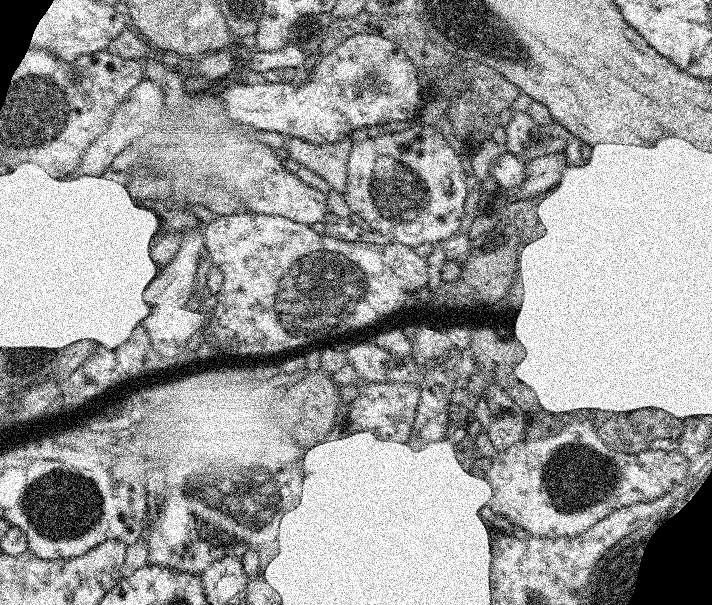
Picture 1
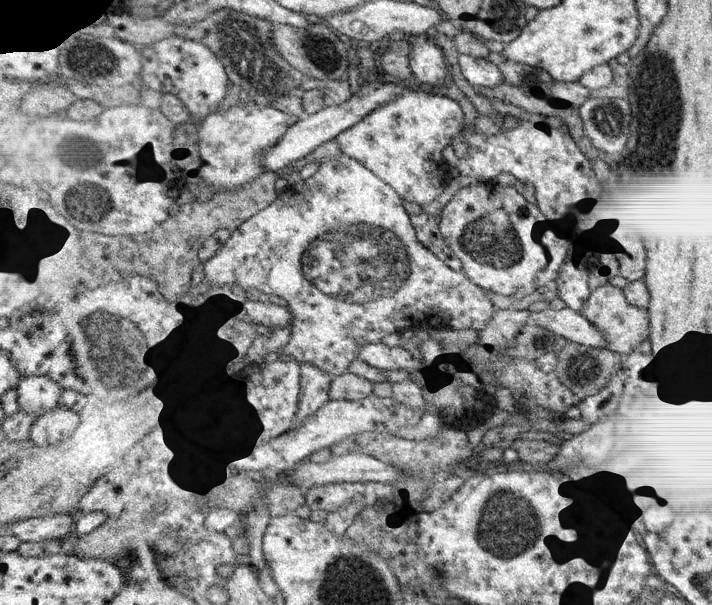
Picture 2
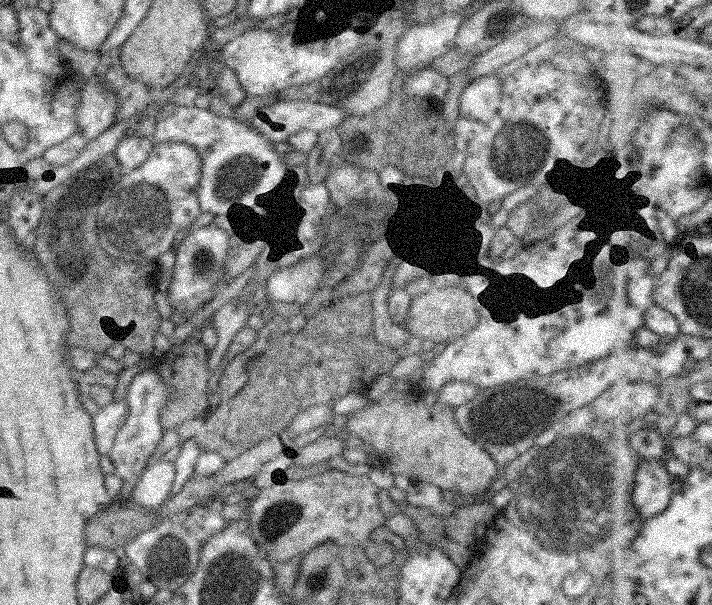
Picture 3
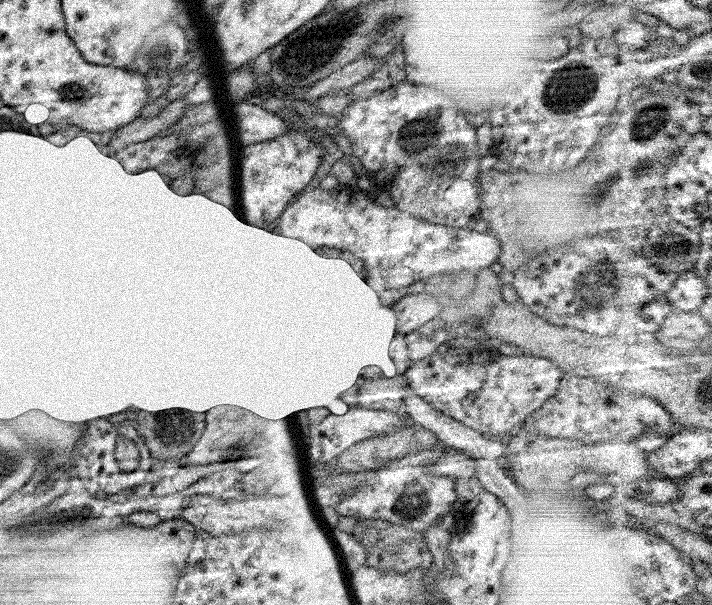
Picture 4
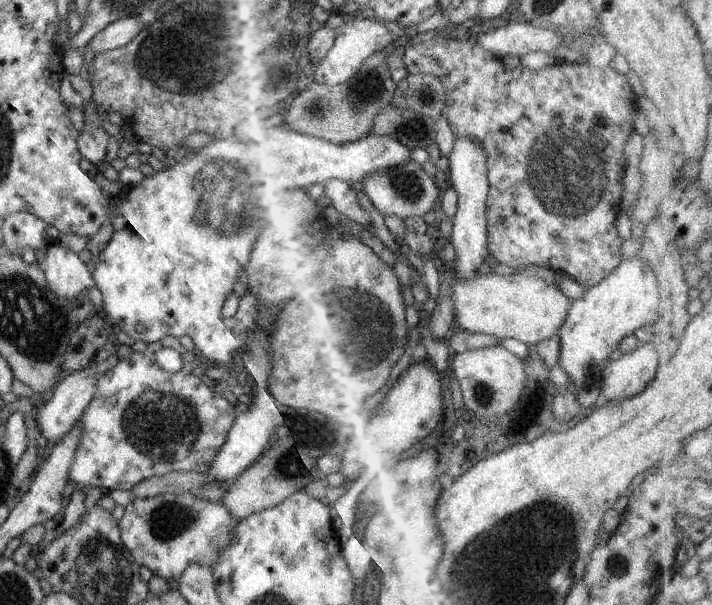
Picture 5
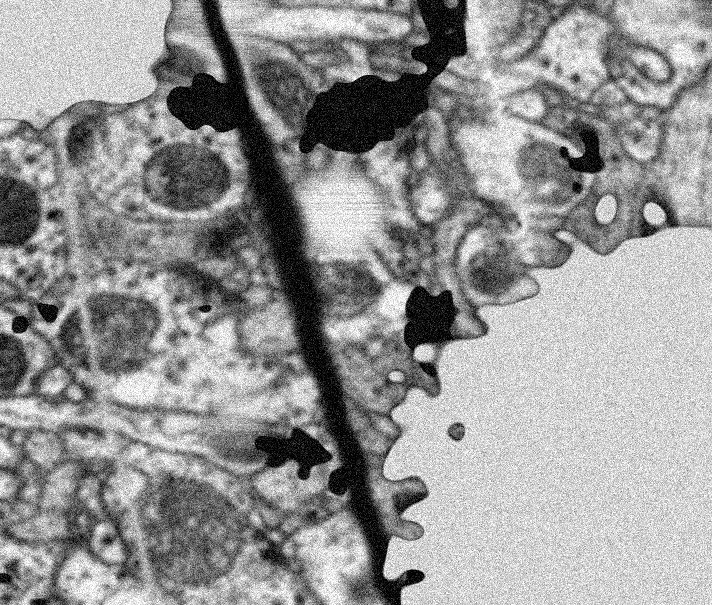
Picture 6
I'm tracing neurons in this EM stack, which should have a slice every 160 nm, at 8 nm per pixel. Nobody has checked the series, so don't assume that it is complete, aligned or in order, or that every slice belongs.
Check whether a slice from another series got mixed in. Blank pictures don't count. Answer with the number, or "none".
5

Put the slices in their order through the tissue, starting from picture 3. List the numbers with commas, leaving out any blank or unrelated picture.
3, 6, 1, 2, 4

